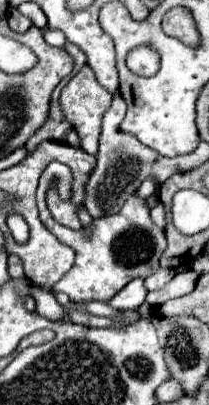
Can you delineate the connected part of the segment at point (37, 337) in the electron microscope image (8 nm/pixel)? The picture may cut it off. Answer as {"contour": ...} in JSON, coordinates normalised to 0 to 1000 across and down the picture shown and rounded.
{"contour":[[[172,817],[172,822],[153,822],[153,827],[134,827],[134,832],[115,832],[115,837],[96,842],[96,852],[86,852],[77,872],[115,867],[115,862],[124,862],[124,857],[144,857],[144,852],[191,852],[191,847],[220,847],[220,832],[211,832],[211,822]]]}

